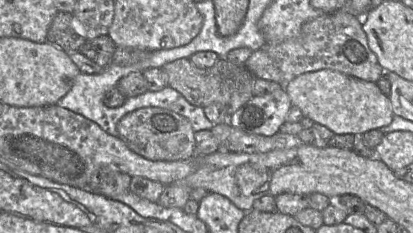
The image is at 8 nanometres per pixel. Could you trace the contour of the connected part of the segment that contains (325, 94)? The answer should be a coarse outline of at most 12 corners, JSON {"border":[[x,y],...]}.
{"border":[[335,70],[285,90],[304,117],[335,134],[389,125],[377,83]]}

